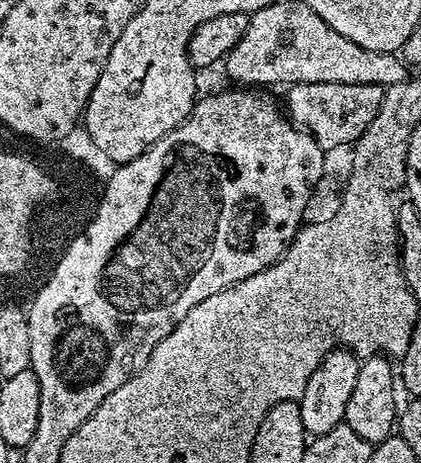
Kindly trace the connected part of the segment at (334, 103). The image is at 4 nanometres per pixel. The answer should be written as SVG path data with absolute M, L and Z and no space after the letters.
M319 82L318 84L294 84L288 89L289 108L287 104L287 115L294 124L300 126L310 136L315 138L319 147L326 150L341 148L352 140L360 141L369 129L369 123L377 117L382 104L386 103L386 89L379 84L363 86L362 84L332 84L331 82Z

